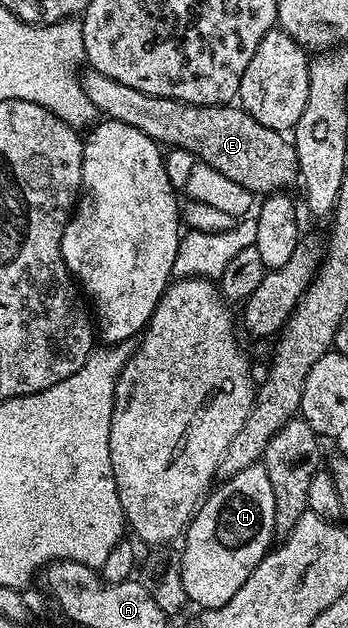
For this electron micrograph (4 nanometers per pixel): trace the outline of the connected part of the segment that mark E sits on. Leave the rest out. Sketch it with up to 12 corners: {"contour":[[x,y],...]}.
{"contour":[[87,68],[103,118],[249,193],[299,180],[293,142],[230,103],[149,97]]}

